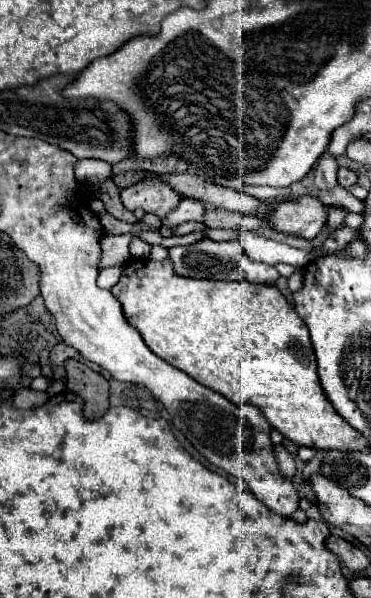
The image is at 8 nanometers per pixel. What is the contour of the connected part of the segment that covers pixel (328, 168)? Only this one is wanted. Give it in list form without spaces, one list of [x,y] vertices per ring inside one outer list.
[[[324,153],[316,163],[316,175],[314,175],[316,189],[324,189],[324,191],[334,189],[338,185],[336,171],[338,171],[338,161],[330,153]]]

